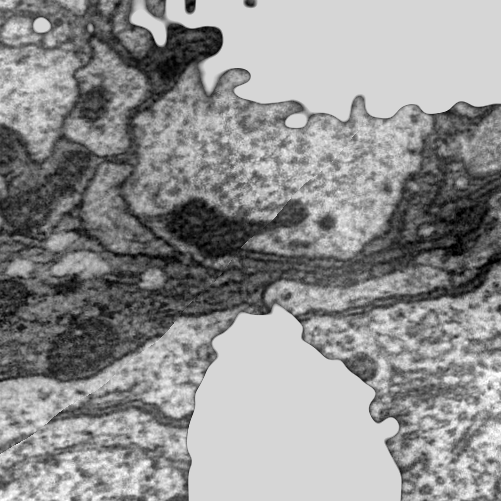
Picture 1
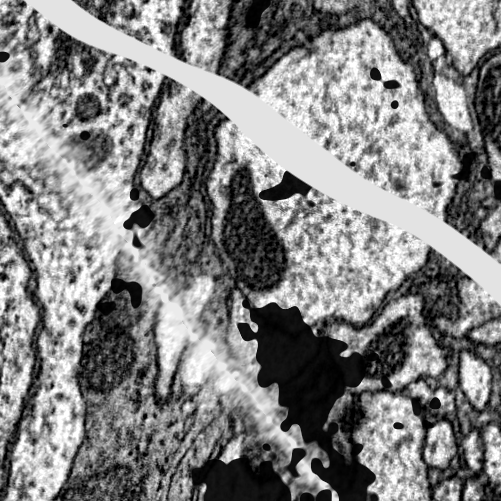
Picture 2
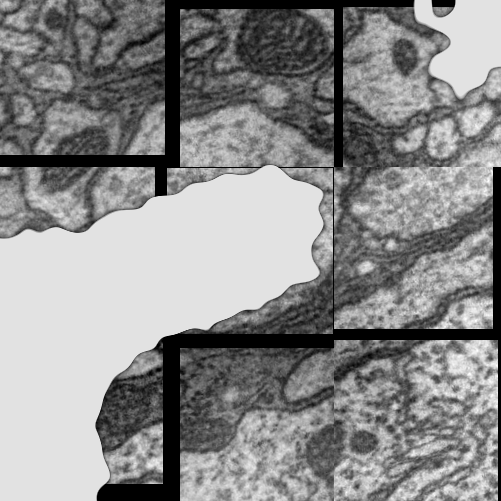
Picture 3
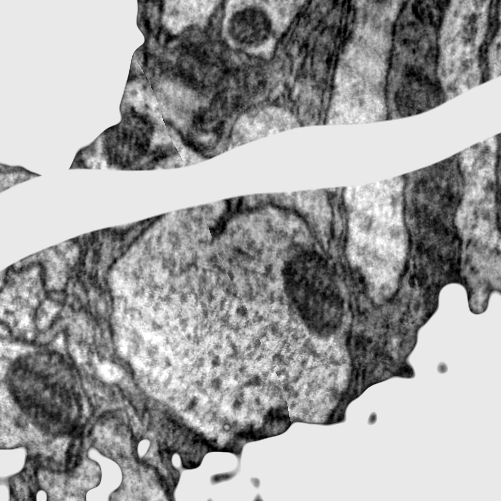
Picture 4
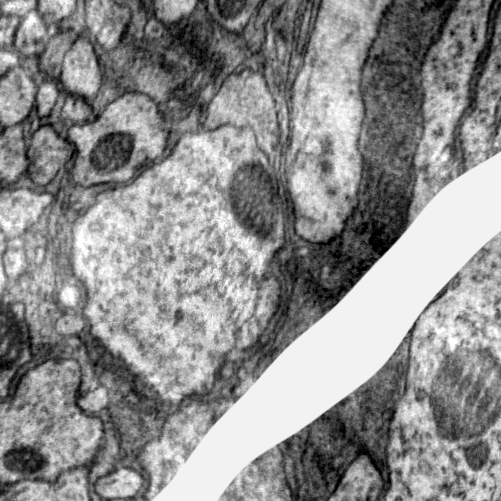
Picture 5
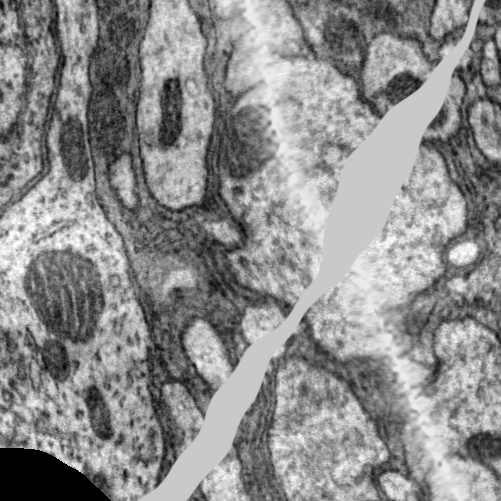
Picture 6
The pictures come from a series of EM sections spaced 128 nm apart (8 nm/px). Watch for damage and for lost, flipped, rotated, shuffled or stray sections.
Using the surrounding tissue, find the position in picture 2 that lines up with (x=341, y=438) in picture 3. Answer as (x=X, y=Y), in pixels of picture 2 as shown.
(x=95, y=119)

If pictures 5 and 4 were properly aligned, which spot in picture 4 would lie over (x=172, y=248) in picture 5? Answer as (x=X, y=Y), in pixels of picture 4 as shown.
(x=207, y=288)

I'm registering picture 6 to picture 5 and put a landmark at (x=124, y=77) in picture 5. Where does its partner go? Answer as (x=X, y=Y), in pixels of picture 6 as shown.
(x=407, y=9)

